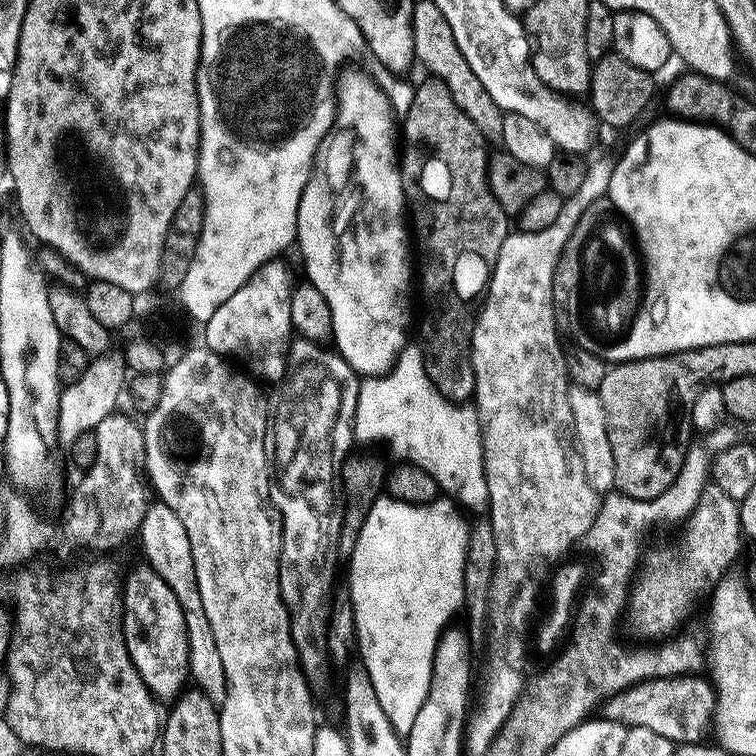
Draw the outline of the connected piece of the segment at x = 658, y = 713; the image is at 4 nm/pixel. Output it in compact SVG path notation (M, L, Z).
M700 674L667 676L630 686L607 701L607 719L617 720L628 728L646 726L646 730L654 730L662 734L662 738L670 738L676 746L699 744L707 737L704 735L708 731L713 731L714 717L718 712L715 687L702 677Z

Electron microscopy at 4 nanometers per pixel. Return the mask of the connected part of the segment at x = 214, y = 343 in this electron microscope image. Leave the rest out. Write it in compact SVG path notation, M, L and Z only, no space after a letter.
M280 258L267 260L242 287L234 290L234 294L230 294L230 298L226 298L226 302L222 302L214 310L208 321L202 324L203 347L217 352L222 357L231 357L233 361L241 360L236 362L261 381L283 381L289 371L288 346L294 336L290 318L294 279L292 280L287 266L282 261Z

